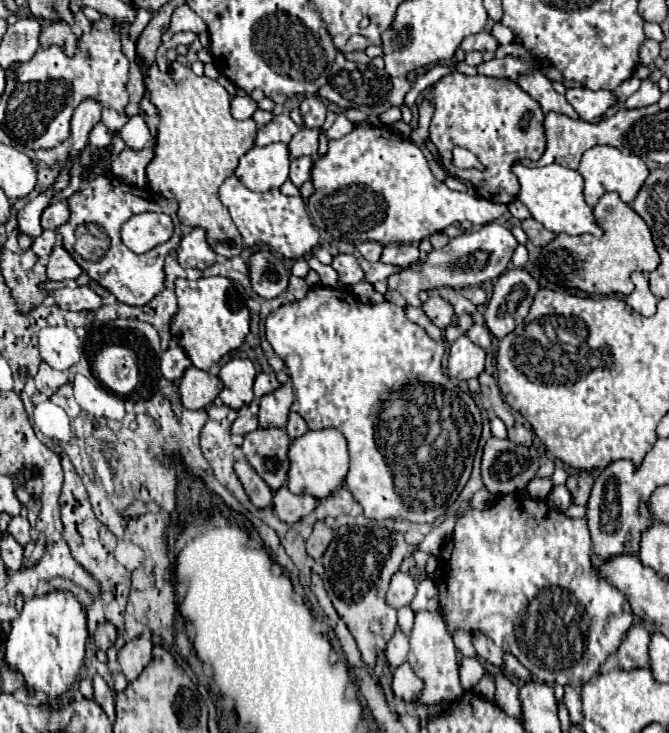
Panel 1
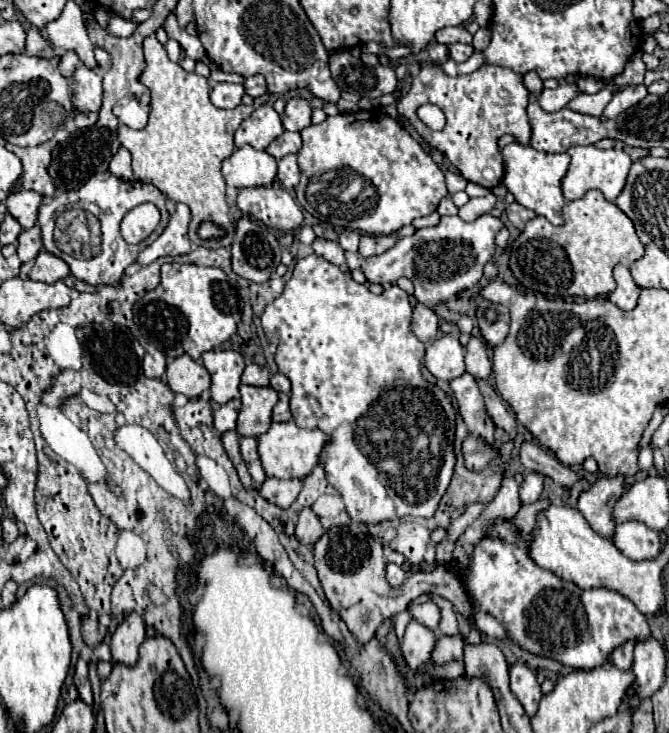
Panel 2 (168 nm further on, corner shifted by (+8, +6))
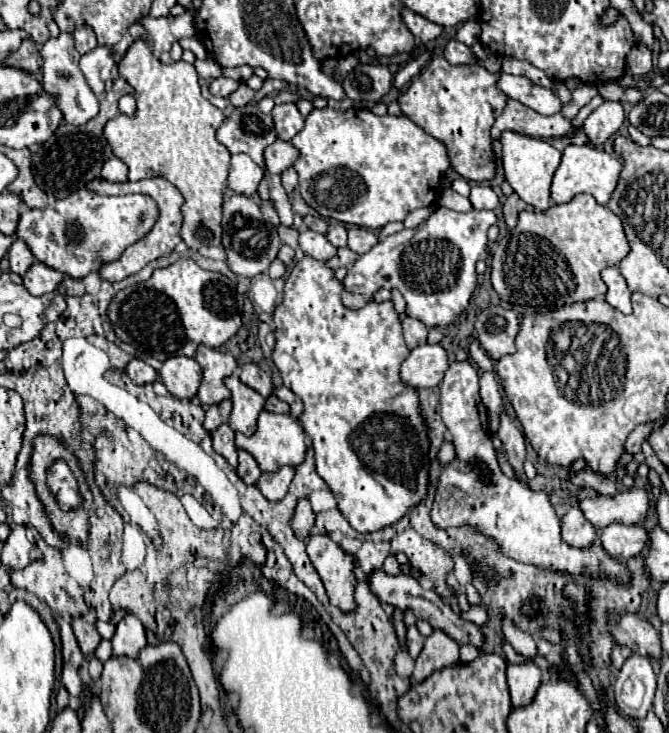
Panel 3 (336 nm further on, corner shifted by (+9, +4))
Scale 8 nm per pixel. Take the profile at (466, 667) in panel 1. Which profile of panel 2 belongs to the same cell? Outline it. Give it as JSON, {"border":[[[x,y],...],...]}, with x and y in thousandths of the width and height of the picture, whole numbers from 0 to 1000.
{"border":[[[688,866],[682,869],[658,869],[658,874],[652,877],[649,883],[649,891],[646,891],[646,899],[652,905],[673,905],[673,902],[682,902],[682,899],[694,899],[694,874]]]}

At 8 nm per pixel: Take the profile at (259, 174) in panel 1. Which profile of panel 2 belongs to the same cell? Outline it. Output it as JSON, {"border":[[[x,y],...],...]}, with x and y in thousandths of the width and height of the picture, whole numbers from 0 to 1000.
{"border":[[[365,198],[332,220],[332,236],[344,255],[404,252],[413,241],[413,217],[398,206]]]}

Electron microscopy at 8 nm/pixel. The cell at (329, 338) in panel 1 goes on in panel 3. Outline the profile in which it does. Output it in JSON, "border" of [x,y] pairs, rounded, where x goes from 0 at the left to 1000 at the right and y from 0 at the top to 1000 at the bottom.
{"border":[[[453,351],[447,359],[441,359],[435,375],[426,383],[426,402],[420,416],[411,419],[408,427],[408,452],[414,460],[411,468],[411,479],[408,479],[408,492],[414,498],[414,503],[420,506],[423,514],[423,525],[432,528],[444,542],[450,542],[456,561],[447,569],[447,574],[453,577],[453,585],[459,591],[459,596],[465,596],[468,613],[471,613],[471,634],[474,634],[474,645],[480,648],[480,653],[492,662],[492,667],[501,675],[504,692],[513,700],[513,705],[525,714],[525,719],[537,727],[555,727],[555,724],[567,724],[570,719],[587,716],[590,711],[596,711],[611,694],[617,694],[617,689],[623,689],[641,664],[641,629],[638,629],[638,618],[641,618],[641,599],[638,599],[638,580],[635,572],[629,569],[626,561],[626,544],[623,544],[623,533],[611,525],[605,525],[596,514],[596,501],[599,495],[608,490],[611,476],[602,465],[602,452],[599,452],[599,438],[596,430],[587,422],[584,411],[575,413],[549,413],[543,422],[525,424],[510,413],[510,394],[513,386],[504,383],[498,378],[498,370],[492,364],[486,364],[486,359],[471,356],[465,351]]]}

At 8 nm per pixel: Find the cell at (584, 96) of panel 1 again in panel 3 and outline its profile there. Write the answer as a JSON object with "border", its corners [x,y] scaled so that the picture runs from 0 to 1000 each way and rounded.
{"border":[[[749,97],[746,108],[743,108],[743,119],[758,132],[779,138],[782,143],[788,143],[788,146],[794,146],[812,157],[827,157],[827,154],[839,151],[839,138],[833,135],[833,130],[827,124],[803,119],[785,105],[770,105],[770,102]]]}

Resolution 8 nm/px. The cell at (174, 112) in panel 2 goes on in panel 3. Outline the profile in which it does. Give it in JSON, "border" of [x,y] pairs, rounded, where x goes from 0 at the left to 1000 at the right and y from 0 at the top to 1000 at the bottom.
{"border":[[[211,53],[199,56],[199,61],[190,67],[187,78],[178,83],[178,102],[202,121],[202,135],[205,135],[205,149],[199,157],[184,157],[178,154],[175,160],[163,162],[154,184],[160,195],[169,203],[169,211],[178,214],[190,228],[193,236],[190,241],[196,247],[211,247],[220,241],[244,239],[253,244],[274,266],[274,310],[268,315],[271,326],[291,342],[306,334],[330,334],[330,280],[333,280],[333,255],[339,247],[339,233],[342,233],[342,206],[321,190],[324,173],[333,168],[333,154],[315,143],[303,130],[300,119],[294,113],[294,97],[288,89],[277,83],[265,86],[241,86],[223,67],[223,61]]]}

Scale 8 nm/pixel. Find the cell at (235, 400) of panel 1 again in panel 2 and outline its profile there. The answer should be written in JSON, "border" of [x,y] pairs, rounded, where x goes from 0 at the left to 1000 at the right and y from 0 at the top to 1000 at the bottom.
{"border":[[[308,479],[302,495],[317,512],[317,547],[335,553],[359,542],[359,512],[365,506],[365,490],[353,479]]]}

